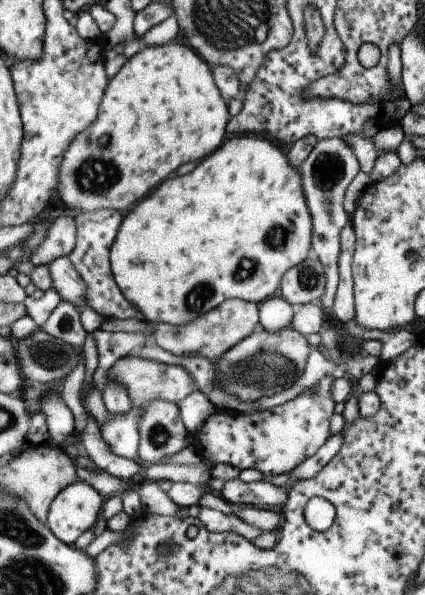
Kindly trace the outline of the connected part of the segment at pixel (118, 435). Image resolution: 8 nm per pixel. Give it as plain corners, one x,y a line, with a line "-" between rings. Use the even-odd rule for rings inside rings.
133,406
131,414
111,416
101,426
101,436
113,454
137,460
139,458
139,420
143,416
143,406

